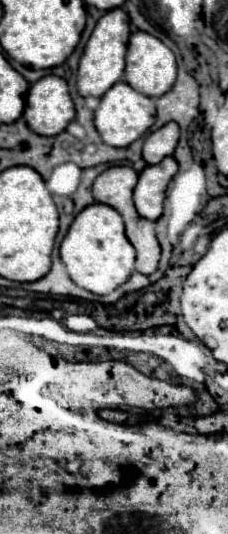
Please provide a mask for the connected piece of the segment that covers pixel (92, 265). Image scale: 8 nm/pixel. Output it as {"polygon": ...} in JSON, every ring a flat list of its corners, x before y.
{"polygon":[[91,204,75,216,67,236,61,242,59,254,69,278,77,286,95,294,113,292,135,270,135,248,125,238,123,218,115,208,107,204]]}

